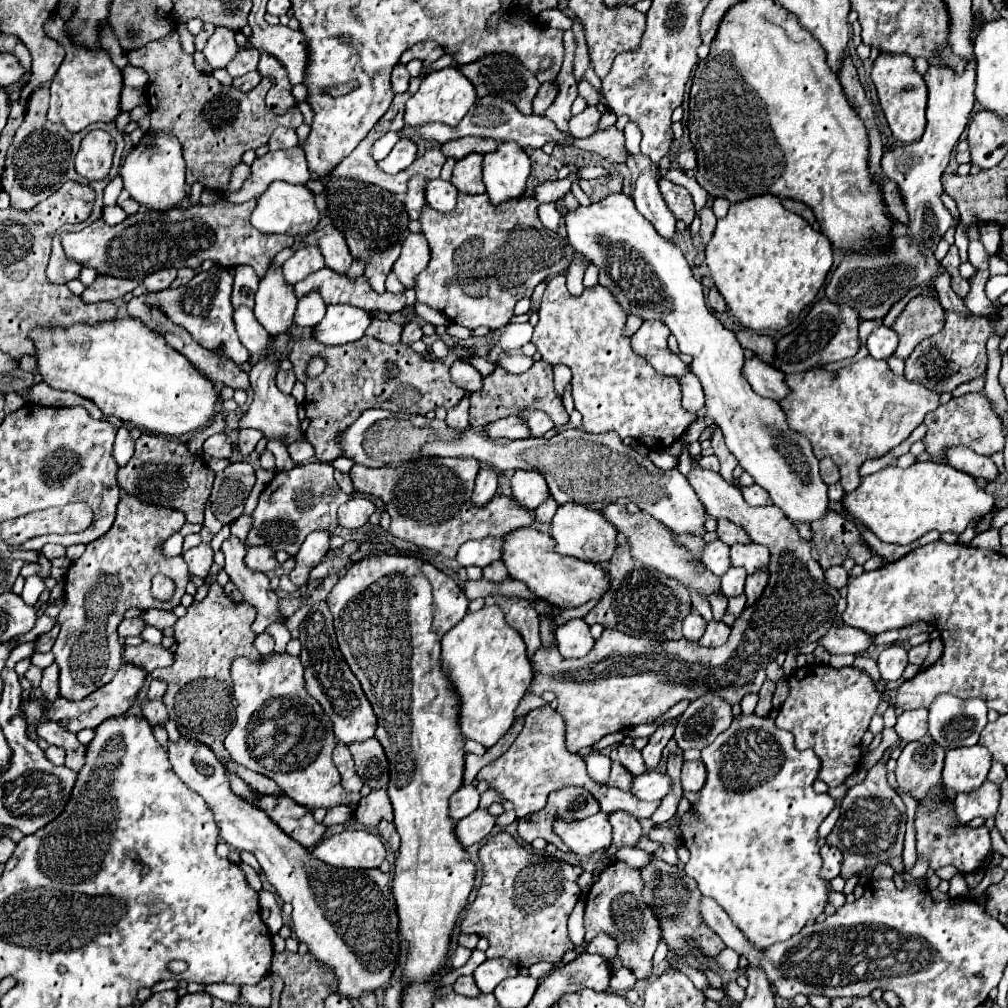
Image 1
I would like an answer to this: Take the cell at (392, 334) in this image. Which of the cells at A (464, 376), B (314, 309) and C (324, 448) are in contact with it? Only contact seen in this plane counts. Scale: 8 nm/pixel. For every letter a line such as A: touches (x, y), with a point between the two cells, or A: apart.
A: apart
B: apart
C: touches (382, 340)

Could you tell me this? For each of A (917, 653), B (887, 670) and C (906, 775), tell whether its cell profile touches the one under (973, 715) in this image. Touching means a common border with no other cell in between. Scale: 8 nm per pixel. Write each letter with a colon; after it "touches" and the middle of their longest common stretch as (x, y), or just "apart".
A: apart
B: apart
C: touches (937, 742)

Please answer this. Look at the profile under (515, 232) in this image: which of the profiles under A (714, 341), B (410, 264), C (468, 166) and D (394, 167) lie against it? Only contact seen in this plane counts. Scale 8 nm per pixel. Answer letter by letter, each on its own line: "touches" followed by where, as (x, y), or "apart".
A: touches (570, 243)
B: touches (429, 260)
C: touches (471, 194)
D: apart

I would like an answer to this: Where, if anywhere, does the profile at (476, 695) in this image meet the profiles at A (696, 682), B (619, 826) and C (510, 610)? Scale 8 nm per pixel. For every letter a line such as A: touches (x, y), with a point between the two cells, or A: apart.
A: touches (533, 674)
B: apart
C: touches (512, 627)

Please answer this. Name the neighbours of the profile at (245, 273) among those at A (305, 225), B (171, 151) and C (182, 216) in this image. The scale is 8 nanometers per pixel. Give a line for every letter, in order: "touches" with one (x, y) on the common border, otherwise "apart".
A: apart
B: apart
C: touches (251, 267)

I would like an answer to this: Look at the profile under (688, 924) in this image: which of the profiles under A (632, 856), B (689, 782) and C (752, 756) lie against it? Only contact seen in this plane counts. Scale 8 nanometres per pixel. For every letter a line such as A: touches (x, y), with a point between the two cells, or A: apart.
A: touches (647, 862)
B: apart
C: touches (695, 881)

